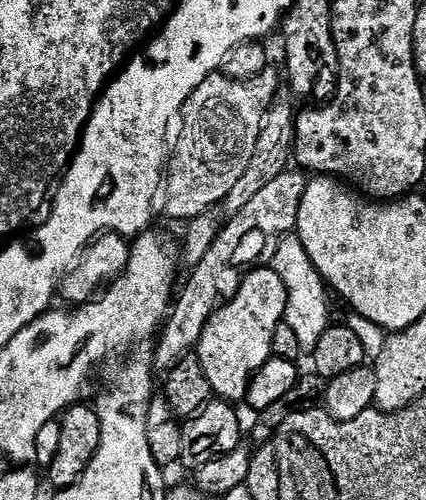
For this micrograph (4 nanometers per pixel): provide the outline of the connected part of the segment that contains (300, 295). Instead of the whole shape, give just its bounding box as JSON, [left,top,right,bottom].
[271,234,331,353]

